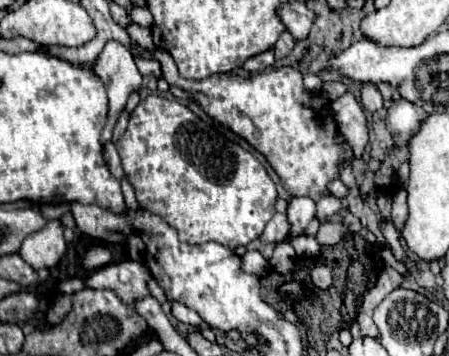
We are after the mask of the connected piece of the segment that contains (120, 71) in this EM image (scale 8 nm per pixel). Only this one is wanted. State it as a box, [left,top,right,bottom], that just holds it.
[93,40,143,144]

